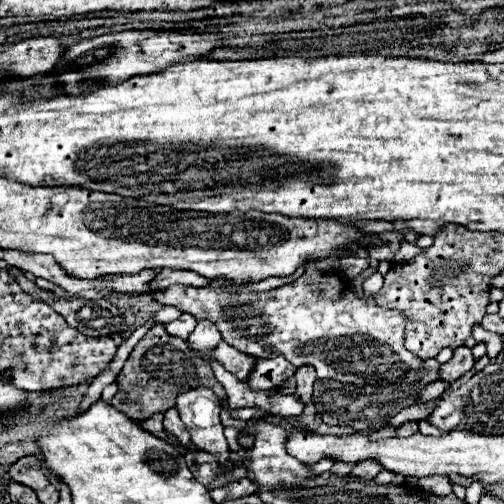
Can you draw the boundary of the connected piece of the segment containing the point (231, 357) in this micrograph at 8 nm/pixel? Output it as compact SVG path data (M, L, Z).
M218 344L218 348L212 352L212 356L228 370L232 372L238 380L248 380L250 378L250 372L256 364L256 360L252 356L246 356L242 352L236 352L236 348L228 346L228 344Z

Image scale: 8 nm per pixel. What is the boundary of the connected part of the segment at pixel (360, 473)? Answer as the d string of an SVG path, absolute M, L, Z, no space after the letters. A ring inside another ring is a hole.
M364 460L364 462L360 462L360 464L356 464L356 466L352 468L350 476L352 476L352 478L358 478L358 480L362 480L362 482L368 482L368 480L372 480L380 470L382 470L380 464L376 464L374 460Z

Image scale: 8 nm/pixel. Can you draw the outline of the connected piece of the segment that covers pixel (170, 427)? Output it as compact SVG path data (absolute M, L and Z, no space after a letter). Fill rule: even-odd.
M170 408L170 410L164 414L164 430L166 430L168 434L172 434L182 448L188 448L188 444L190 444L190 434L188 434L186 426L182 424L176 408Z

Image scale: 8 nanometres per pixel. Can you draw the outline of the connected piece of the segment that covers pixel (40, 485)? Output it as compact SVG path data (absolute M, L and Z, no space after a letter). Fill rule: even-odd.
M20 458L16 464L12 464L10 478L36 492L44 490L48 486L48 478L46 478L44 470L38 464L34 464L34 460L30 460L30 458Z

